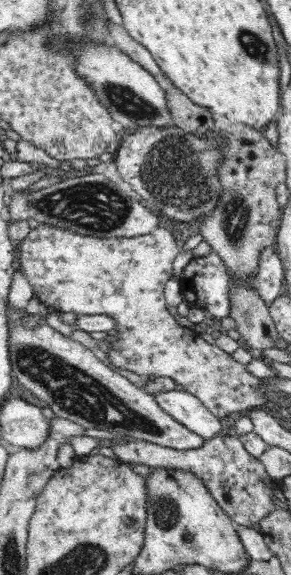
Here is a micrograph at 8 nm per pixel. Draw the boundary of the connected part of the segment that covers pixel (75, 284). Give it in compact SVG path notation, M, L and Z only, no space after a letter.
M41 223L27 233L20 243L20 265L26 278L36 291L36 297L46 306L73 312L81 316L110 315L116 321L118 340L111 345L109 361L115 367L133 371L137 375L171 377L183 390L197 397L202 405L219 419L231 413L241 413L253 408L265 407L267 400L257 393L259 378L249 374L245 365L233 360L216 344L209 344L190 326L180 325L167 310L164 289L171 279L173 263L180 253L173 232L157 227L147 235L137 237L91 237L63 229L50 223Z

